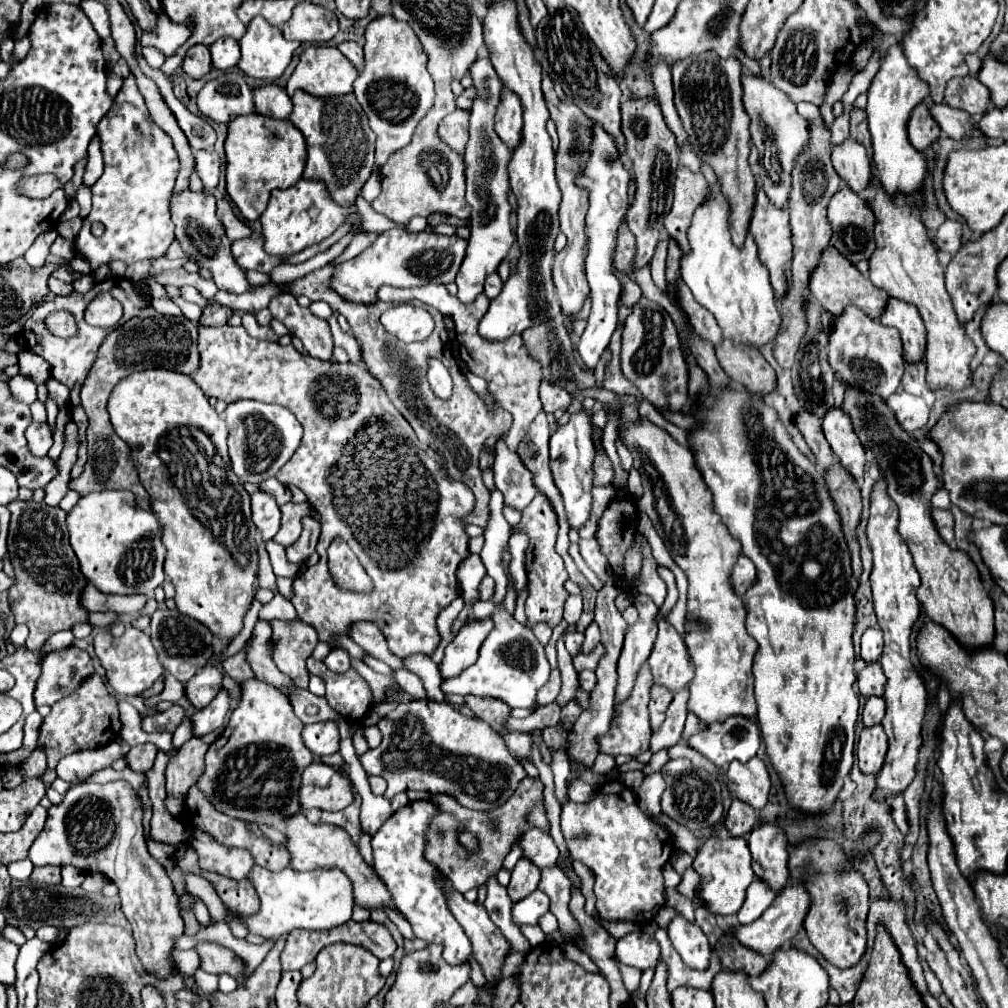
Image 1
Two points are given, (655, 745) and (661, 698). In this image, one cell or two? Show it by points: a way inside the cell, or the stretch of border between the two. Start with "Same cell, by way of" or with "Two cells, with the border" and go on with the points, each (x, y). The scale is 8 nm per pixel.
Two cells, with the border (653, 730), (656, 730), (664, 722), (668, 707), (670, 706), (670, 703), (672, 703), (673, 701), (675, 692)

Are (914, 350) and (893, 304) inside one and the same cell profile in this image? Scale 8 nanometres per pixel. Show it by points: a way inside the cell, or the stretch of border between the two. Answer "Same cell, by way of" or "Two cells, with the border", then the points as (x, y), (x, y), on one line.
Same cell, by way of (911, 334), (907, 318)

